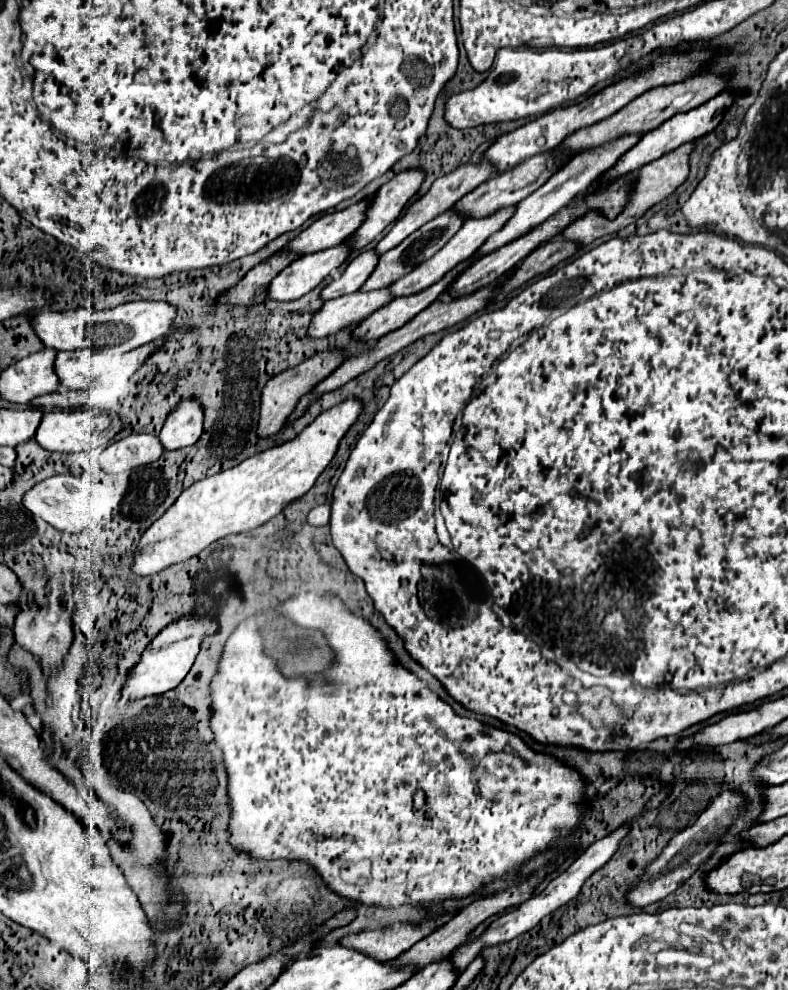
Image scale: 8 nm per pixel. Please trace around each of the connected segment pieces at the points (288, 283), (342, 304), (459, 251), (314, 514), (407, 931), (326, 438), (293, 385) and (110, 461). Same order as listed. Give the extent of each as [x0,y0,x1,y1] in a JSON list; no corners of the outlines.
[[268,243,348,301],[308,289,390,339],[390,205,514,299],[308,503,330,527],[340,915,452,961],[132,399,360,577],[258,353,344,437],[100,435,164,473]]

